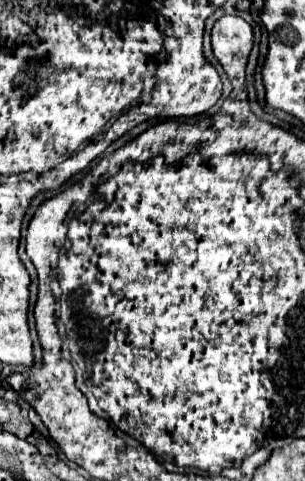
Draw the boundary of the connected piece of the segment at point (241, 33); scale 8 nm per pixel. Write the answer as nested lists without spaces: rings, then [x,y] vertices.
[[[222,16],[214,28],[212,28],[212,50],[216,60],[222,64],[224,72],[228,74],[228,78],[232,78],[234,82],[234,98],[244,98],[240,96],[242,92],[246,92],[246,84],[244,84],[244,66],[248,62],[248,54],[252,50],[252,28],[246,20],[242,20],[240,16]]]

